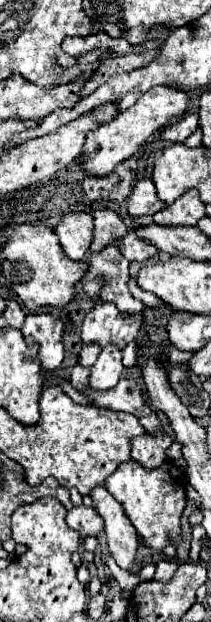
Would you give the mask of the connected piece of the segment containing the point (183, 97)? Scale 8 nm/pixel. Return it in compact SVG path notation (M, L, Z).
M154 86L154 90L142 94L142 98L138 98L138 102L134 106L120 112L112 122L98 126L96 130L92 130L86 136L82 168L94 176L110 174L118 162L132 156L140 148L140 144L144 144L146 138L152 136L156 130L160 130L168 122L180 118L186 112L186 108L188 108L188 94L186 92L174 90L170 86Z

